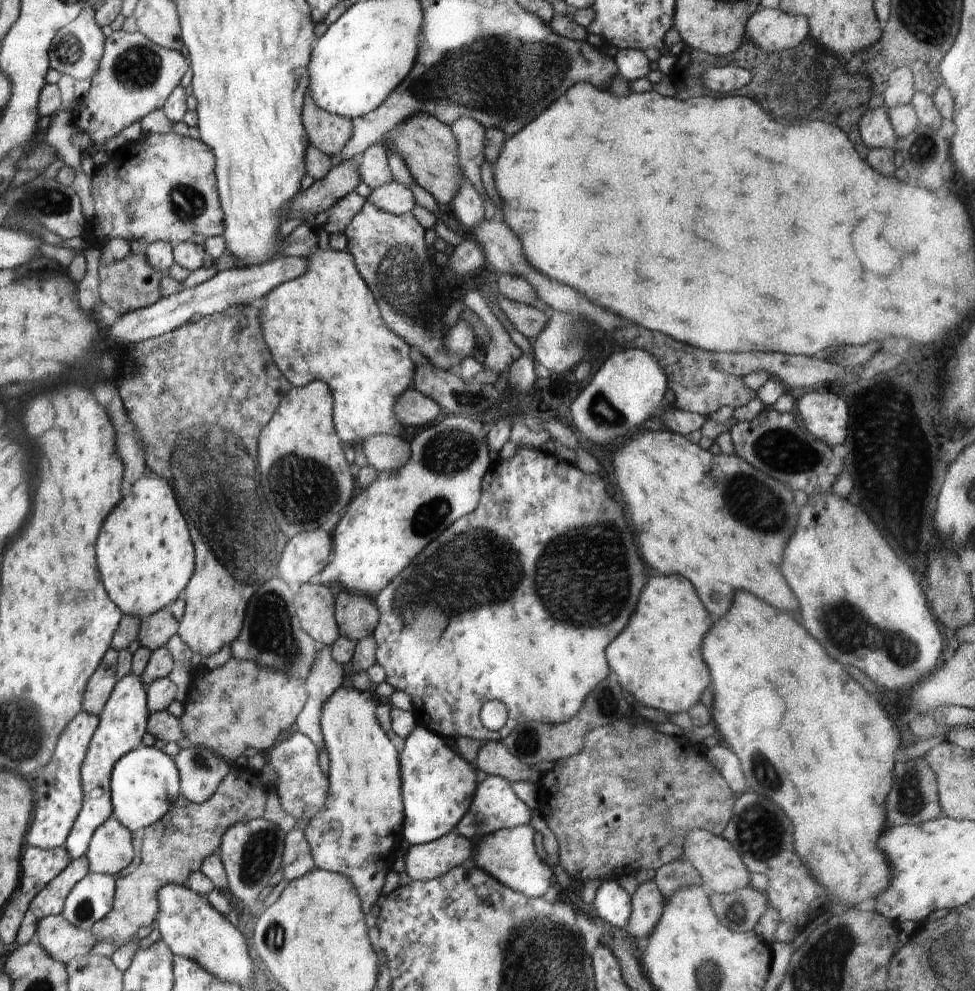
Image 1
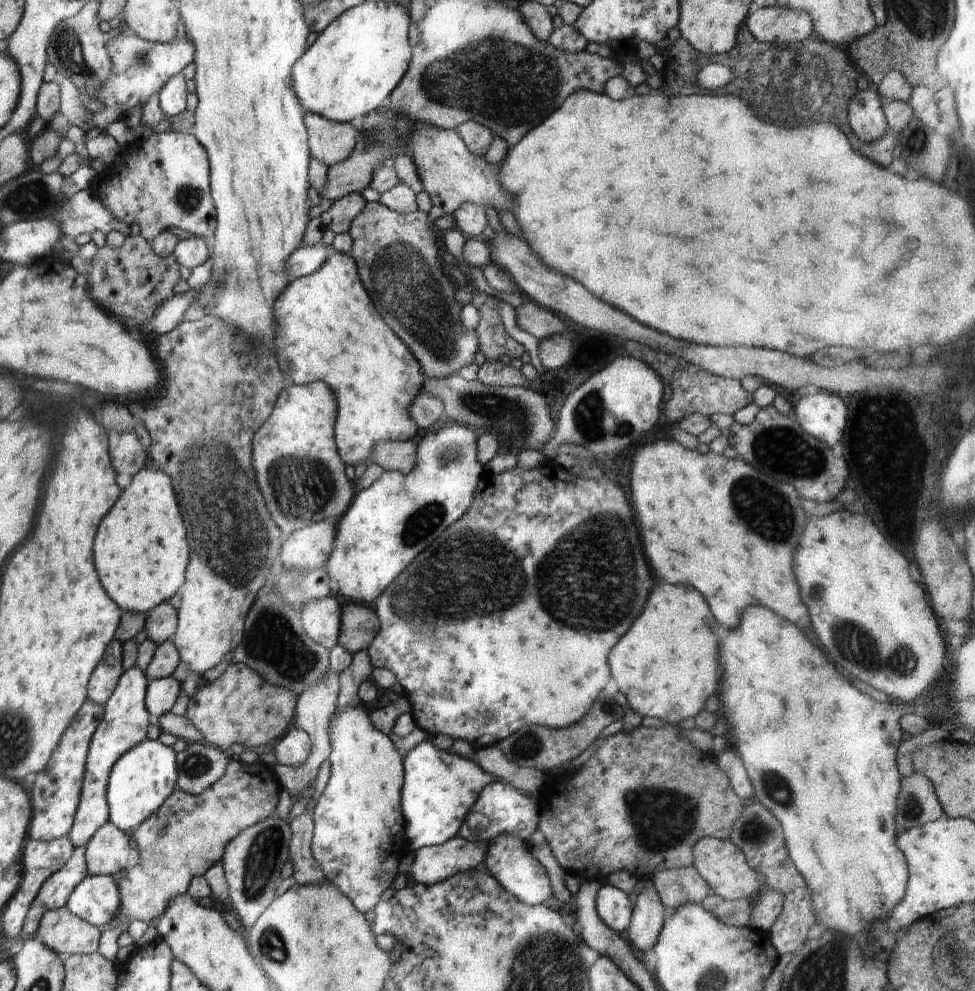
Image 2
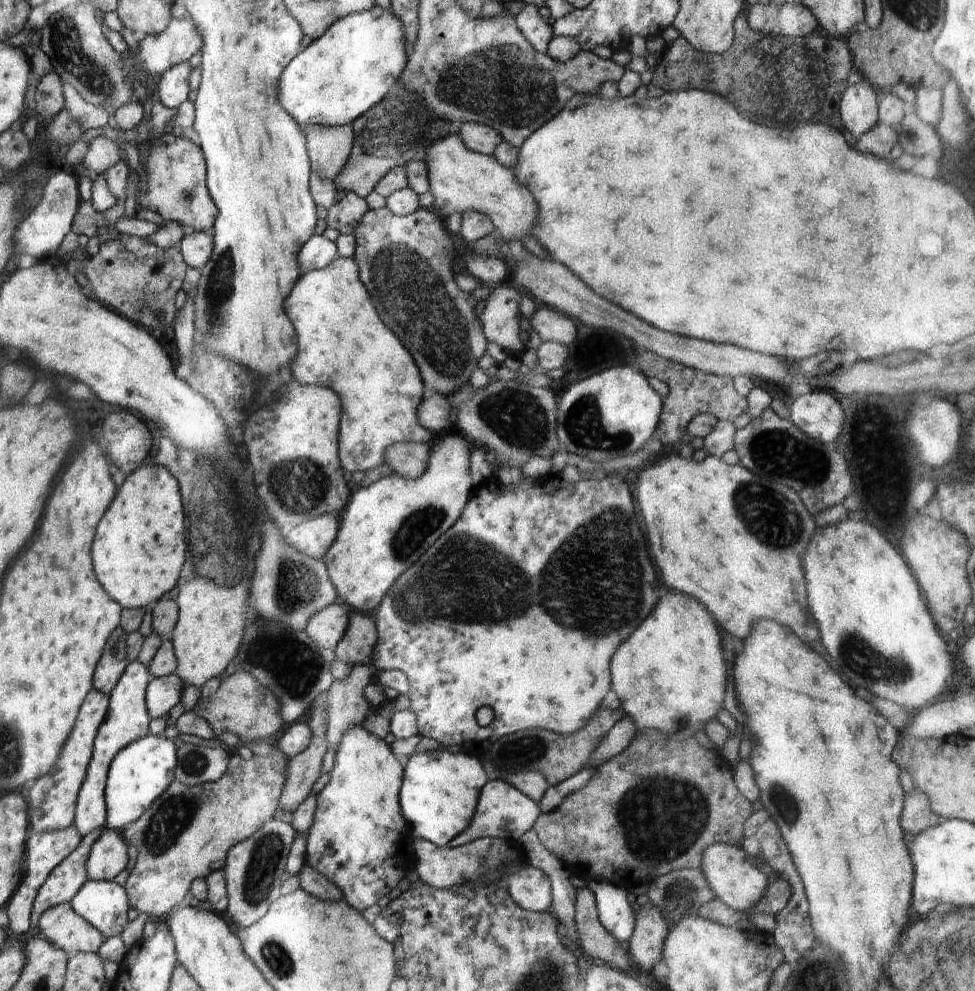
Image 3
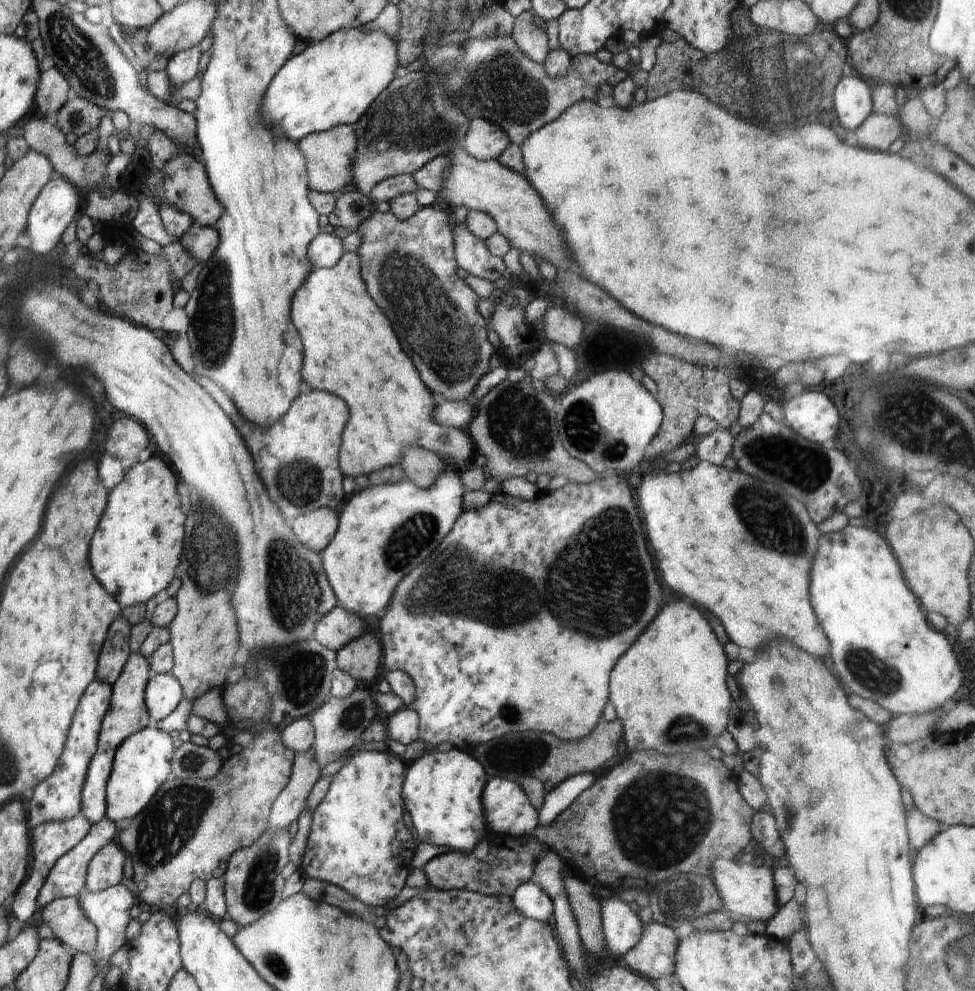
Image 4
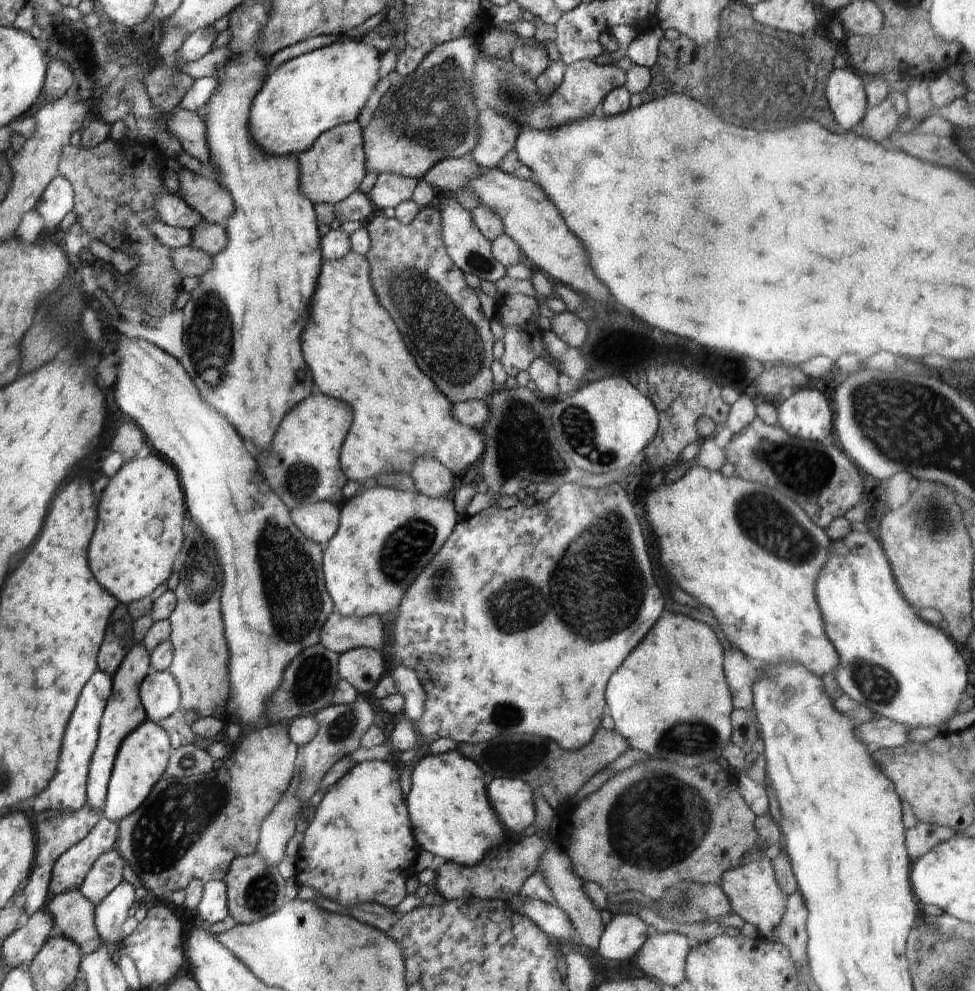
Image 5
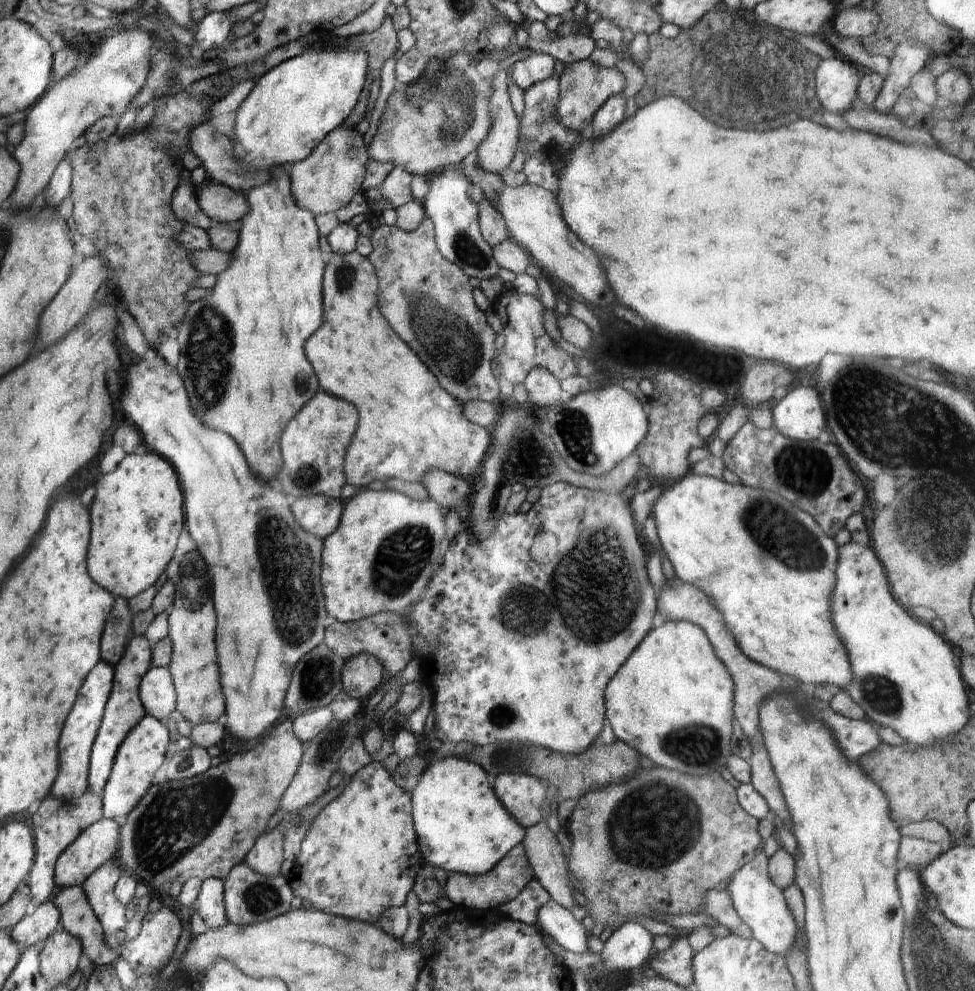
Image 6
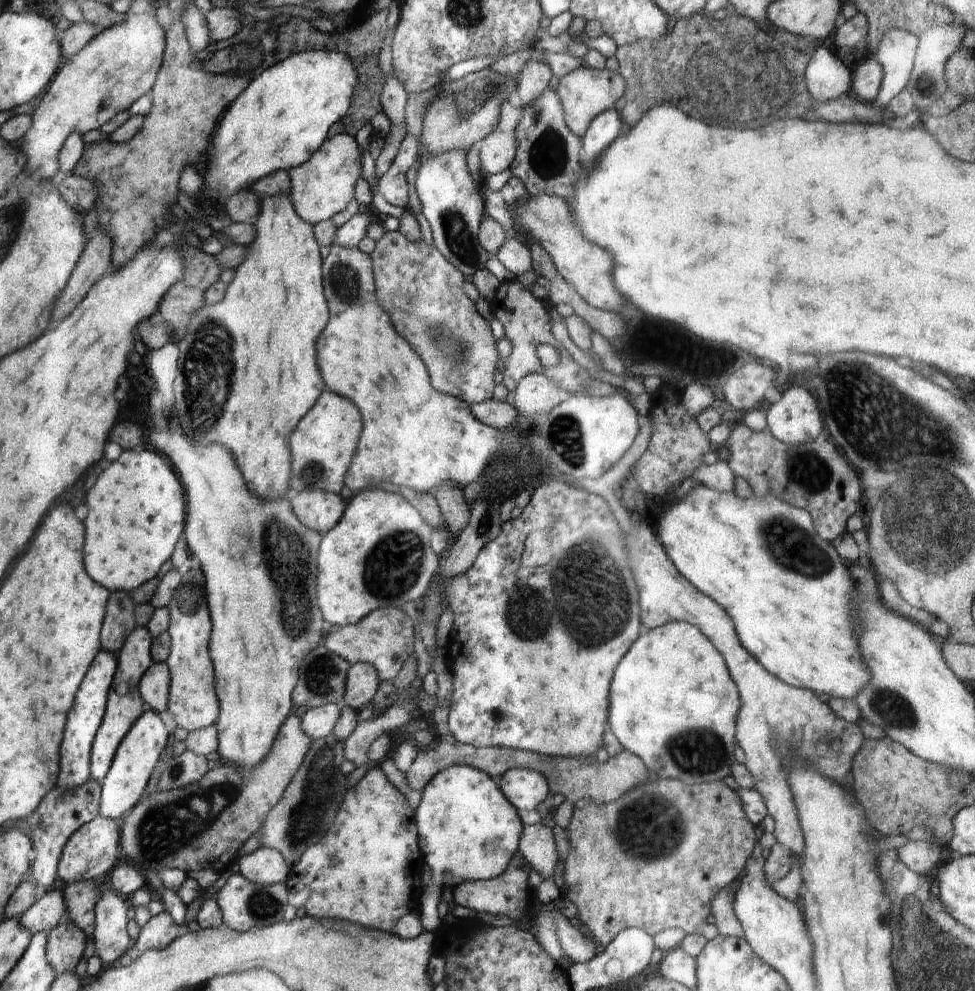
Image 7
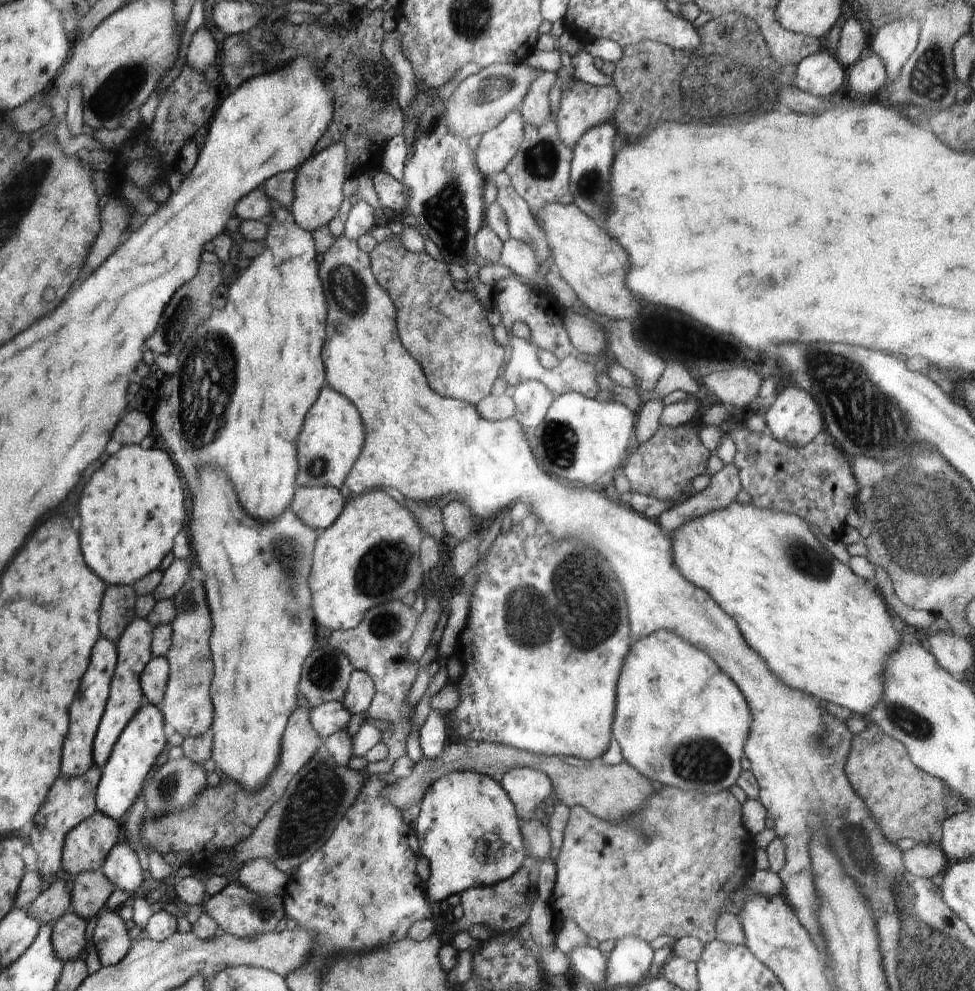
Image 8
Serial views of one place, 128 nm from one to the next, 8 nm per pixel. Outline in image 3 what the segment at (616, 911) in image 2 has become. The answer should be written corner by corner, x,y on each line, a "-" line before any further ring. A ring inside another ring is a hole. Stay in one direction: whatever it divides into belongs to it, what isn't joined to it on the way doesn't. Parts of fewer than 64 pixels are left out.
587,875
586,886
594,893
597,913
606,930
623,945
628,944
635,927
635,913
631,902
612,884
592,882
592,876

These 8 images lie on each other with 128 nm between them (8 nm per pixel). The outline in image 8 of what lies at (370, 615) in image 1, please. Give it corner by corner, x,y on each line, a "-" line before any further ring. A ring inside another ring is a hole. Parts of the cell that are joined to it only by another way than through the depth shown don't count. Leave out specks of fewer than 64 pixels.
354,669
349,678
347,693
342,704
351,715
366,716
374,693
375,684
370,674
363,670

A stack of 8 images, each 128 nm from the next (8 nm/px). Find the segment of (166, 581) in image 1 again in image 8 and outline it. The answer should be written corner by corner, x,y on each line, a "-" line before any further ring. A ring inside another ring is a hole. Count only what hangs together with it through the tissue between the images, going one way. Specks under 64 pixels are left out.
122,446
112,458
100,466
86,484
80,500
82,518
82,554
94,566
98,578
106,578
111,585
133,585
160,566
162,558
172,550
174,536
184,528
186,506
180,478
170,456
164,450
142,450
140,446

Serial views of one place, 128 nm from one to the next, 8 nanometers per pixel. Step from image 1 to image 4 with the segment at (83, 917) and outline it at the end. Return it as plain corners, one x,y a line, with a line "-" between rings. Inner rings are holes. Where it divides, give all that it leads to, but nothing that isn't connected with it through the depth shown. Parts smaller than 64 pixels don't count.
122,883
109,886
101,891
85,892
82,890
81,895
82,898
79,898
80,906
88,920
91,920
97,927
97,949
94,954
95,971
98,975
100,975
100,971
106,975
110,968
108,959
126,943
125,930
131,921
130,909
134,904
137,904
137,899

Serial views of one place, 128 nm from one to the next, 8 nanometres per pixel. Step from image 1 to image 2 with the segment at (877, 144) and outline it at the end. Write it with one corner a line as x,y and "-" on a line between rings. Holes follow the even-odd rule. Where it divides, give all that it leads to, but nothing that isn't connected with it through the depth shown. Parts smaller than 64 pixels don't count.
875,87
866,92
858,92
848,107
848,120
850,129
861,140
861,142
872,142
883,137
889,129
883,106
880,105
881,97

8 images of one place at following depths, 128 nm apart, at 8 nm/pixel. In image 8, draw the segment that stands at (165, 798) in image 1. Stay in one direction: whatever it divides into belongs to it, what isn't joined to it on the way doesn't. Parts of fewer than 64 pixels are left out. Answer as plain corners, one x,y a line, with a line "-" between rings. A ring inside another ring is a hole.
148,702
142,706
142,714
126,725
126,734
122,735
122,742
118,746
114,745
114,758
101,770
100,784
97,786
97,812
108,815
110,818
119,819
128,812
128,808
135,804
136,796
142,790
144,778
154,766
156,758
163,748
166,748
167,739
164,736
165,720
161,709

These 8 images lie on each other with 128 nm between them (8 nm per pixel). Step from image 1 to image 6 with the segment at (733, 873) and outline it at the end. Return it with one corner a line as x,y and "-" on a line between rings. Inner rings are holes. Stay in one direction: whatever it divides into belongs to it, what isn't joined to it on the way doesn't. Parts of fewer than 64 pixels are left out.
764,852
756,854
750,862
733,874
726,889
730,893
734,910
748,924
755,940
767,951
785,956
796,938
797,926
784,900
783,890
770,878
768,865
769,860

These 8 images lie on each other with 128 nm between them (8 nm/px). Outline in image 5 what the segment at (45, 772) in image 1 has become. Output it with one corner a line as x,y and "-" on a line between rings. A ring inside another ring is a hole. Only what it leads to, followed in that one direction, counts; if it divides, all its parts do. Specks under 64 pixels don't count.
98,669
98,674
90,679
90,686
82,690
82,702
78,702
78,710
74,710
74,722
70,722
70,730
66,730
66,750
62,748
62,766
58,766
58,778
50,781
46,790
34,798
34,816
49,809
78,810
87,804
87,780
89,764
91,763
97,738
99,737
100,723
103,717
108,697
112,692
113,677

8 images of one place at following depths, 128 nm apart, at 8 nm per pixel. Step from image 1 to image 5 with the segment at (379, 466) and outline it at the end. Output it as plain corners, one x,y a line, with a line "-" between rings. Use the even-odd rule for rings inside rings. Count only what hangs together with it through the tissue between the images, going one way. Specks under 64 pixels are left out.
418,458
410,476
415,482
415,490
432,498
449,493
454,486
454,474
437,458

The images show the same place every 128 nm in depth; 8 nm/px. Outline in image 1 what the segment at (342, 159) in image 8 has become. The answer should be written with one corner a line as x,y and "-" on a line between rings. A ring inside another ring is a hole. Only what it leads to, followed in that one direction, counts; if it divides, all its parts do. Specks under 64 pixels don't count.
310,95
304,102
302,122
309,144
331,158
338,156
353,133
353,124
349,118
318,108

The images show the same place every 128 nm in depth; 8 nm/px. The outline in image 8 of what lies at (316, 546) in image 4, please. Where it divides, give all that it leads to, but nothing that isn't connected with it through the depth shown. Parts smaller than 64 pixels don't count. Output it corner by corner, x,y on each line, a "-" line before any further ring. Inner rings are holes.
334,487
296,488
290,504
297,517
319,531
334,524
345,505
344,497

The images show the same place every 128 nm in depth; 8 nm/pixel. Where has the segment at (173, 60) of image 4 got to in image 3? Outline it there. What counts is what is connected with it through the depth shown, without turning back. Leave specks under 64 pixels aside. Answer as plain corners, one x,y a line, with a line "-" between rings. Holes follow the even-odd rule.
189,61
172,65
156,83
158,96
166,108
178,108
182,102
188,100
188,77
191,71

